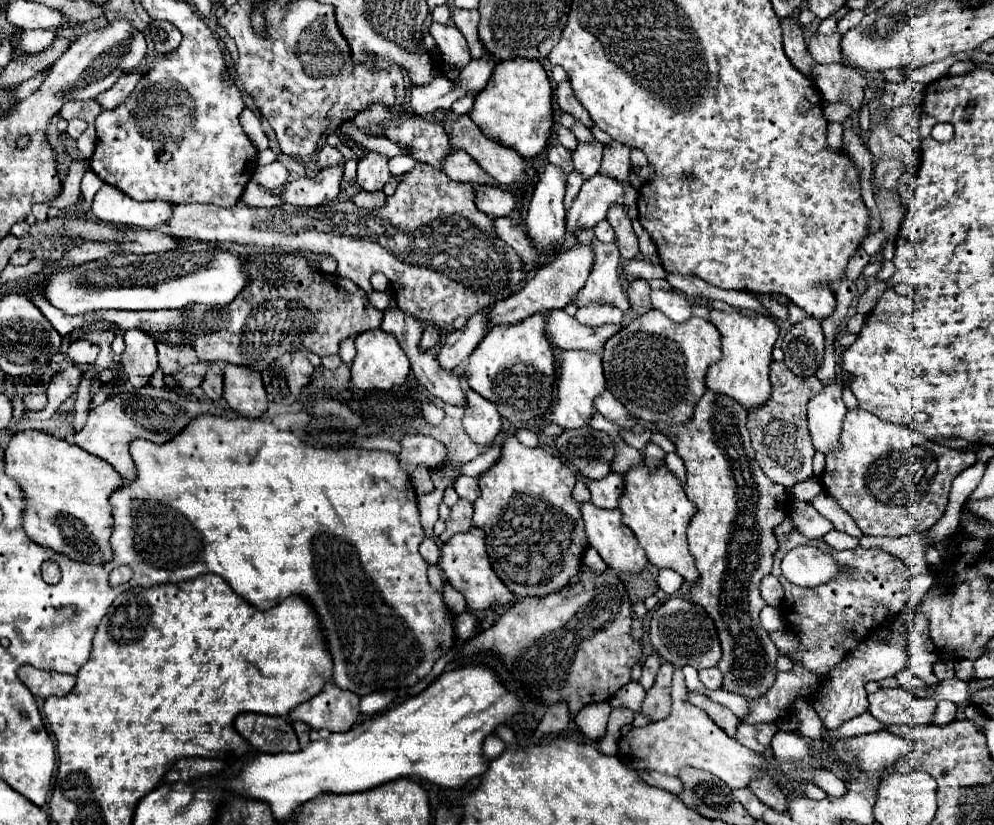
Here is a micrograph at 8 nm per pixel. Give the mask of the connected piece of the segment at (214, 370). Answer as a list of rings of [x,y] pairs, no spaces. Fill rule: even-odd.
[[[210,363],[210,371],[206,373],[206,379],[200,385],[206,397],[210,399],[222,397],[222,369],[224,369],[224,363]]]

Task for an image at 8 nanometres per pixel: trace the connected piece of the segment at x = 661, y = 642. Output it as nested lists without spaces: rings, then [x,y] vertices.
[[[670,597],[658,603],[658,607],[652,611],[648,633],[654,651],[674,667],[684,665],[692,665],[696,669],[716,667],[722,657],[722,647],[714,621],[710,619],[710,615],[706,615],[704,609],[682,597]]]

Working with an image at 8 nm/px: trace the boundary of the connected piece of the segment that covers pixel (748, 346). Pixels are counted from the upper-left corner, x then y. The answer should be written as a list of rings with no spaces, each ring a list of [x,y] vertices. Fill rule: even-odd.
[[[710,311],[710,321],[720,331],[722,341],[722,359],[708,367],[706,387],[718,393],[724,393],[736,399],[746,409],[758,407],[770,397],[770,381],[768,381],[768,365],[772,361],[772,347],[778,339],[780,327],[770,315],[752,313],[746,317],[742,311]]]

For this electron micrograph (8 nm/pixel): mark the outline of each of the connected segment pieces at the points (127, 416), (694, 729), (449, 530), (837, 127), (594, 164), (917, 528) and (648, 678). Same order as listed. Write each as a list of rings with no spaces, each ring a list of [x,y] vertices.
[[[140,387],[138,391],[132,393],[122,393],[116,397],[108,397],[104,403],[96,405],[88,413],[88,421],[78,431],[72,441],[86,449],[92,455],[102,457],[108,461],[124,479],[132,481],[136,477],[136,469],[132,463],[132,457],[128,453],[128,443],[134,437],[142,439],[152,439],[154,443],[166,443],[174,435],[178,435],[190,419],[194,419],[200,413],[224,413],[226,409],[214,405],[214,403],[192,403],[176,393],[166,393],[164,389],[154,389],[154,387]]]
[[[680,669],[674,671],[672,679],[672,711],[666,719],[650,723],[646,727],[632,727],[620,741],[618,741],[618,757],[624,765],[628,765],[634,771],[658,771],[666,775],[678,775],[682,767],[696,767],[704,769],[716,777],[720,777],[724,783],[728,783],[732,789],[746,787],[752,777],[754,769],[770,769],[770,765],[776,765],[784,777],[788,777],[794,783],[810,781],[808,769],[794,769],[792,765],[782,765],[776,759],[770,763],[764,755],[758,755],[744,745],[740,745],[736,739],[730,739],[716,723],[698,707],[690,705],[688,701],[688,689],[684,685],[684,675]]]
[[[460,499],[452,509],[450,509],[450,517],[446,519],[446,531],[440,535],[440,541],[446,543],[452,535],[460,533],[460,531],[468,531],[472,527],[472,503],[466,499]]]
[[[840,123],[828,125],[828,147],[832,151],[838,151],[842,147],[842,125]]]
[[[590,141],[590,143],[578,143],[572,161],[574,167],[582,171],[582,175],[588,179],[594,173],[598,173],[602,165],[602,157],[604,157],[604,145],[600,141]]]
[[[856,407],[848,409],[842,433],[840,433],[840,447],[826,455],[826,469],[824,469],[824,485],[828,493],[838,501],[838,505],[856,521],[864,535],[874,537],[902,537],[914,535],[930,529],[938,519],[944,515],[948,505],[948,491],[952,479],[958,471],[976,463],[976,455],[970,447],[966,449],[952,449],[940,445],[936,441],[924,439],[910,427],[894,425],[888,421],[880,421],[872,413]]]
[[[656,653],[648,655],[648,657],[646,657],[646,661],[644,661],[642,677],[640,677],[640,683],[644,685],[644,689],[646,689],[646,691],[652,687],[654,677],[656,677],[656,673],[658,673],[658,667],[660,667],[660,659],[658,659],[658,655],[656,655]]]

